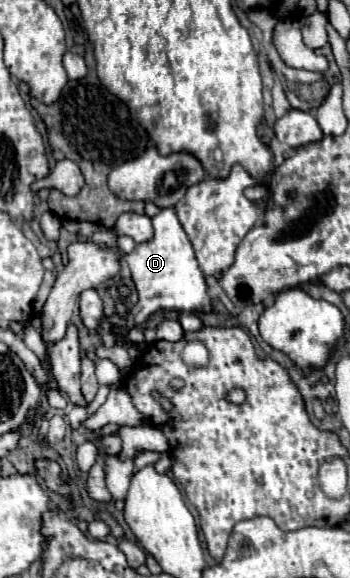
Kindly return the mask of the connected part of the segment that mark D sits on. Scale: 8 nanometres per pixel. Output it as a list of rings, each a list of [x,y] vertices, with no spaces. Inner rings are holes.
[[[163,208],[153,218],[153,240],[139,244],[131,254],[123,254],[122,260],[131,268],[135,290],[139,294],[137,304],[131,308],[127,328],[139,326],[147,320],[149,314],[157,310],[177,310],[177,312],[209,312],[211,298],[207,294],[205,278],[197,266],[193,246],[179,224],[173,208]]]

